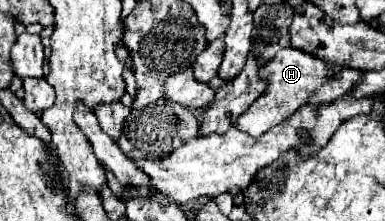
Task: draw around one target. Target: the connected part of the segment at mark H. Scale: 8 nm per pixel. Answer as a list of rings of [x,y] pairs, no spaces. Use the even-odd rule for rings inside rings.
[[[296,47],[280,49],[278,55],[262,69],[262,77],[268,79],[266,91],[254,101],[254,105],[244,115],[240,115],[240,119],[236,121],[236,127],[248,131],[252,137],[260,137],[268,129],[290,119],[294,115],[294,111],[298,111],[302,105],[308,103],[312,93],[316,93],[328,81],[336,79],[336,75],[340,71],[342,69],[334,67],[332,63],[328,63],[328,61],[308,53],[308,51],[300,51]]]

